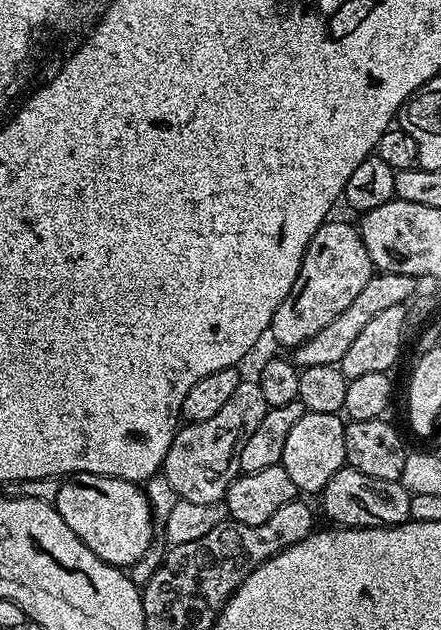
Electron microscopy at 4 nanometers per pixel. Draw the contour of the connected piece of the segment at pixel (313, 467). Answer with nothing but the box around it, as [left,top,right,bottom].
[282,412,346,496]

